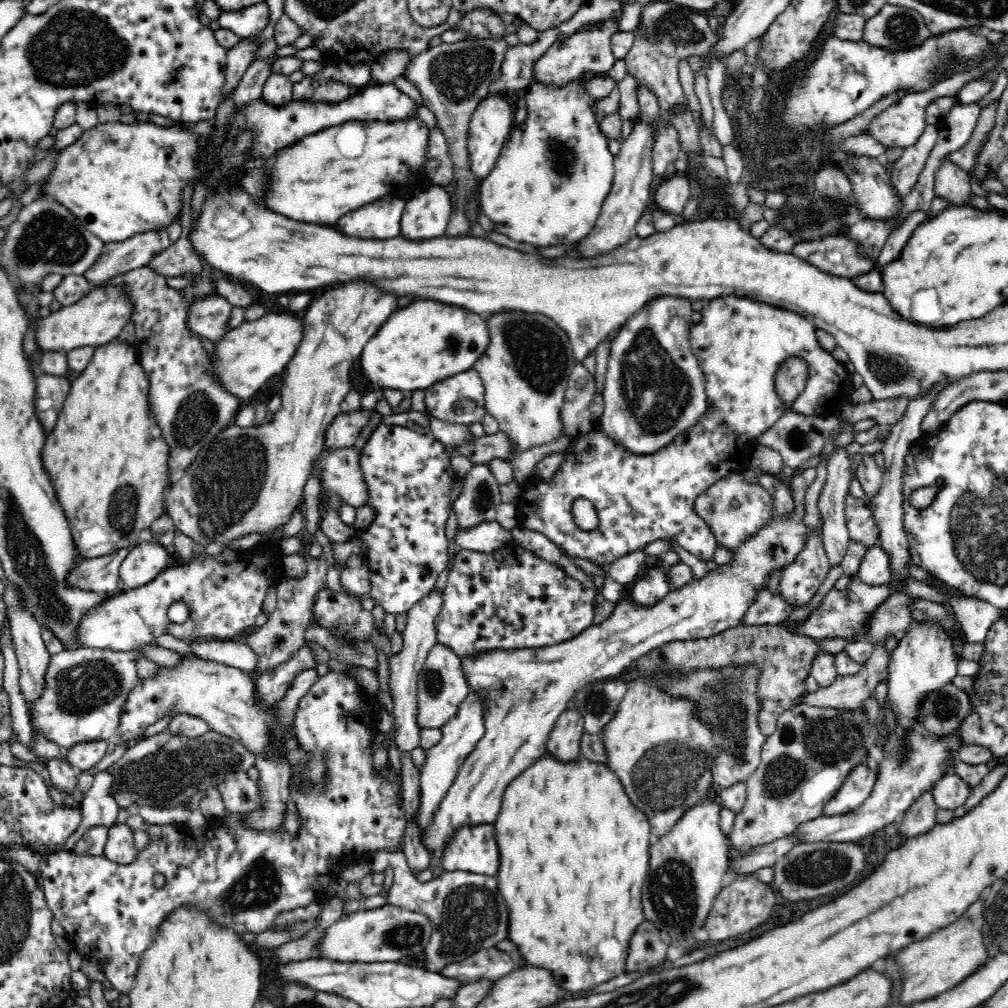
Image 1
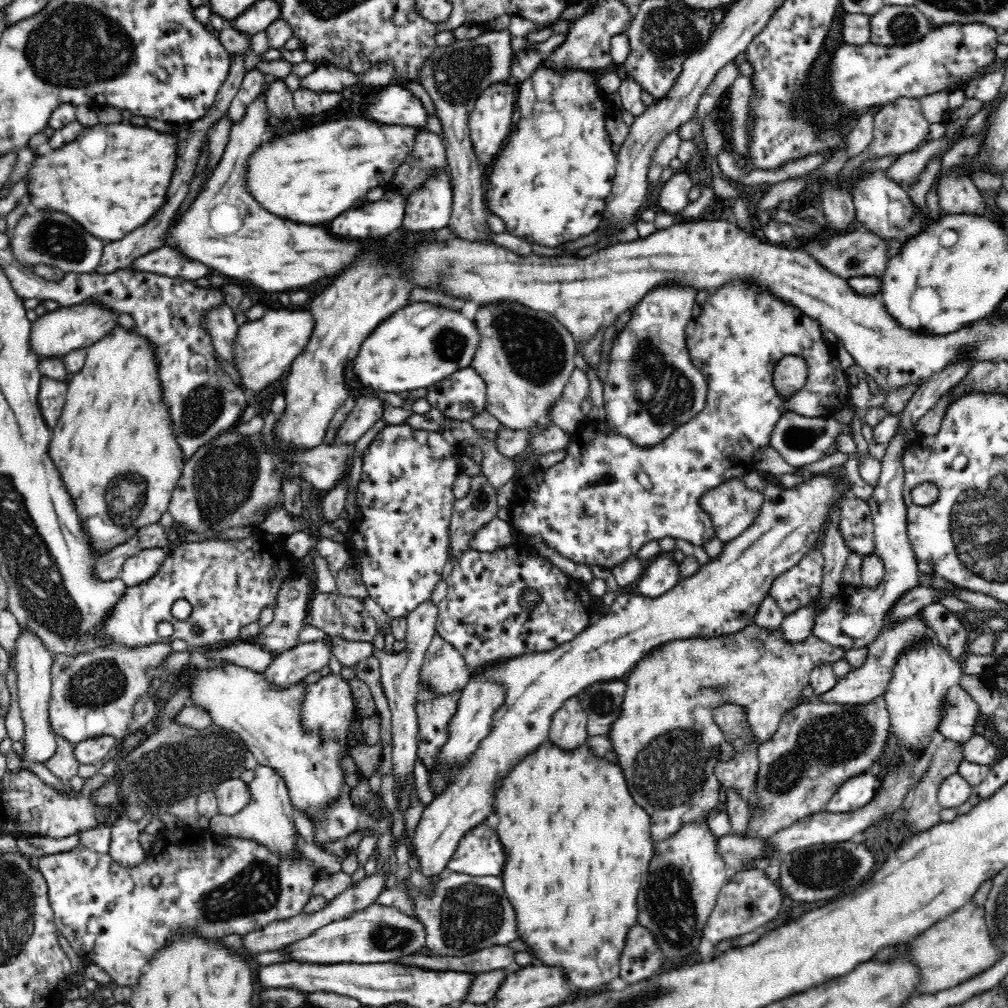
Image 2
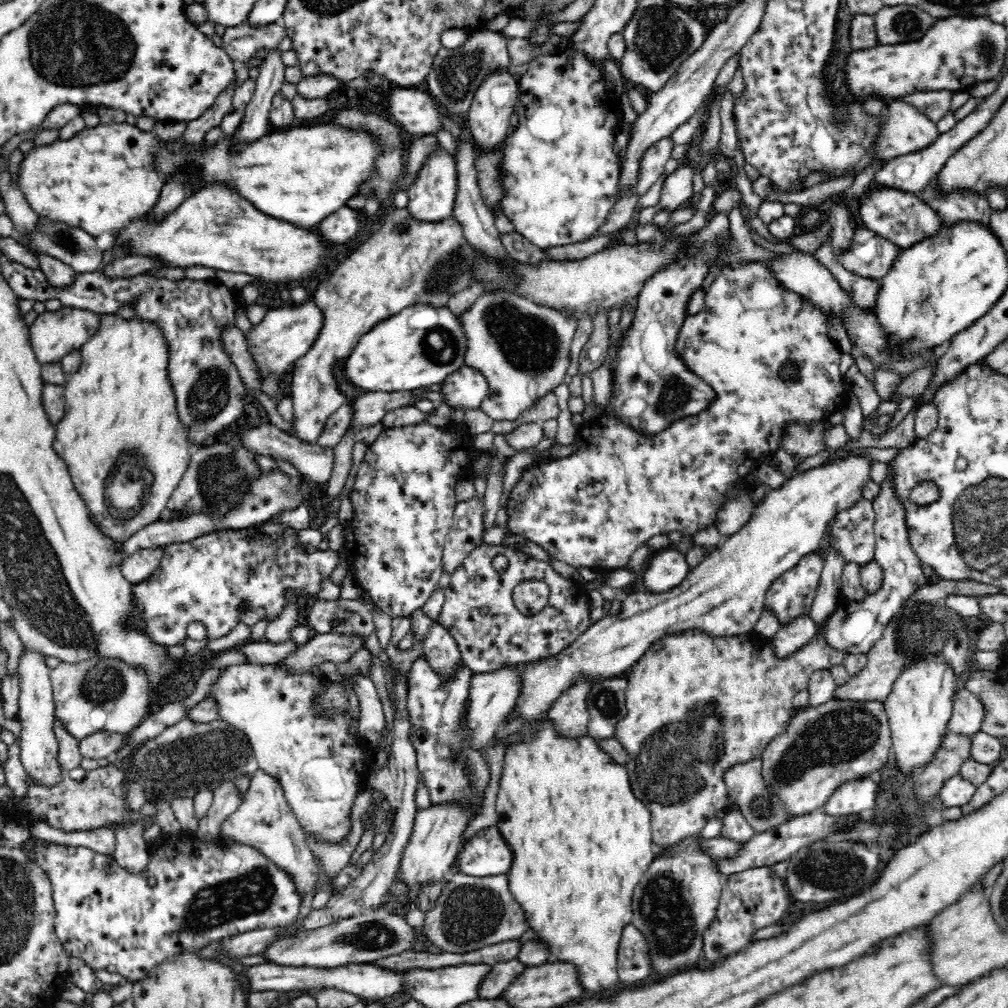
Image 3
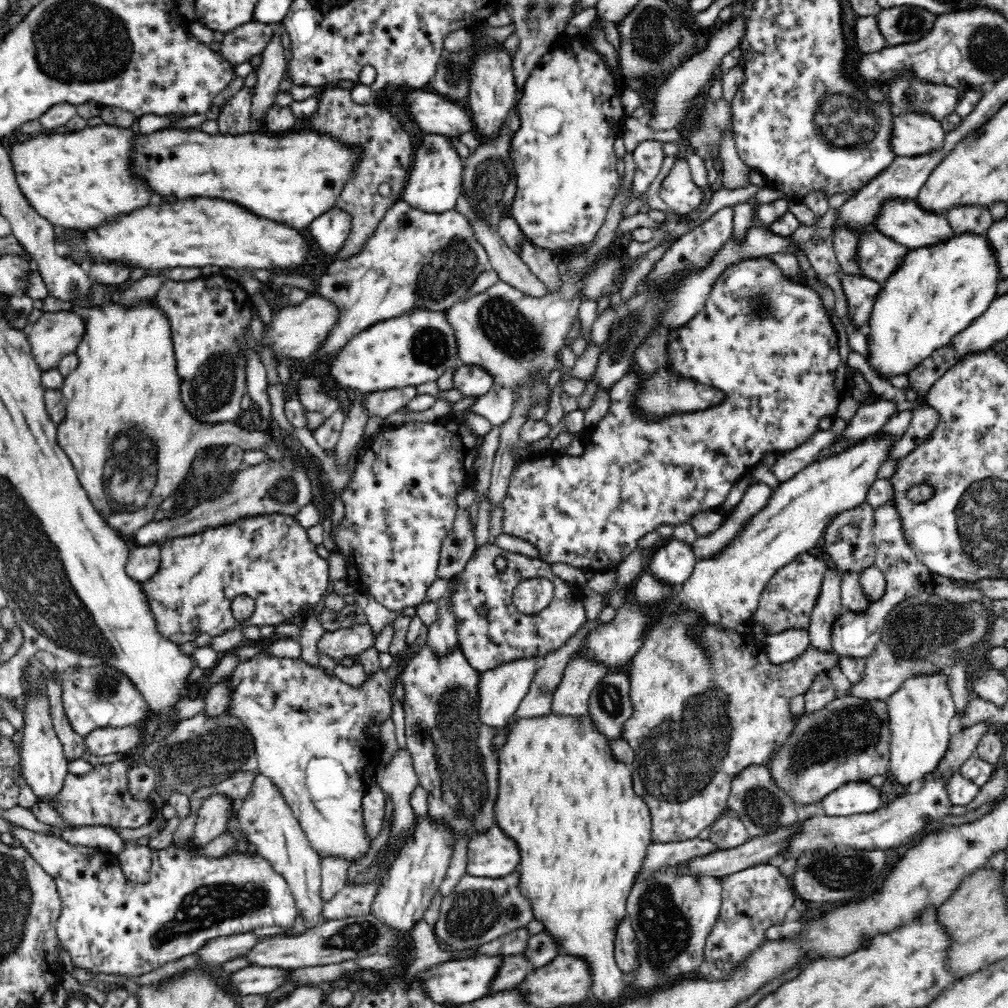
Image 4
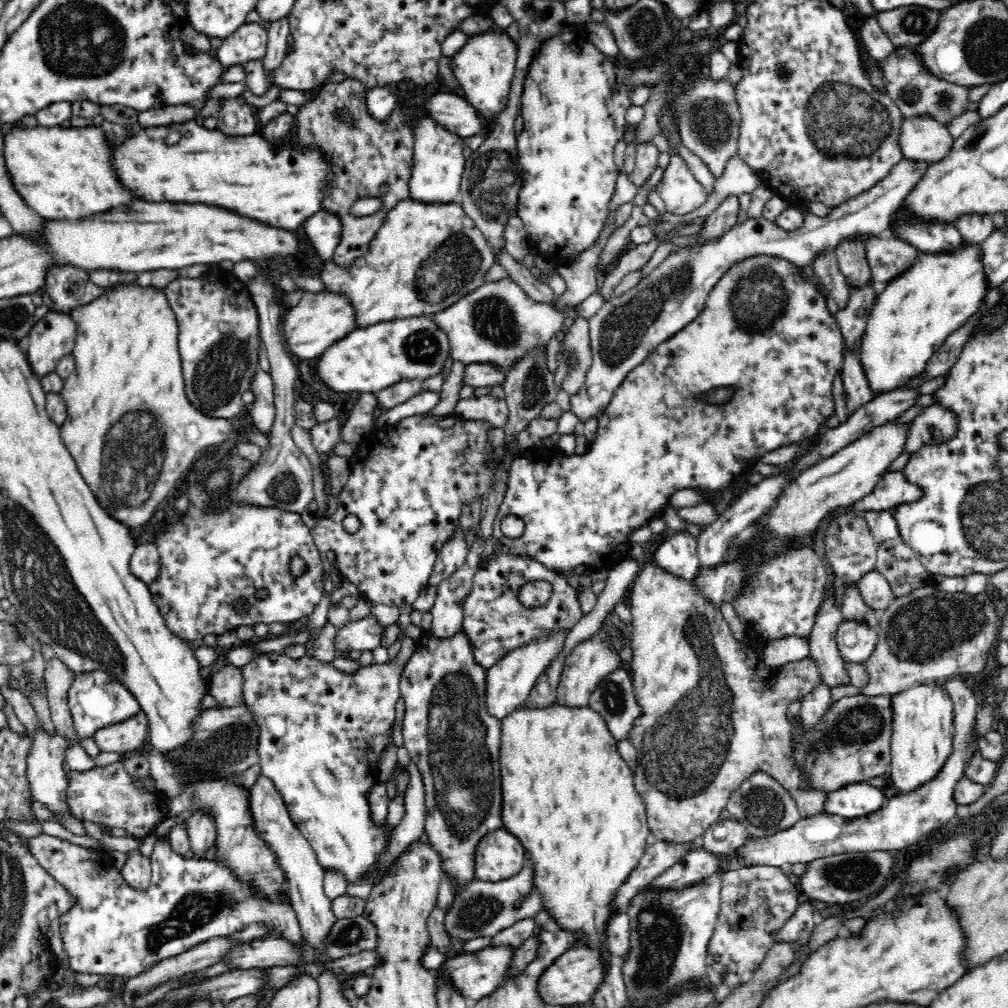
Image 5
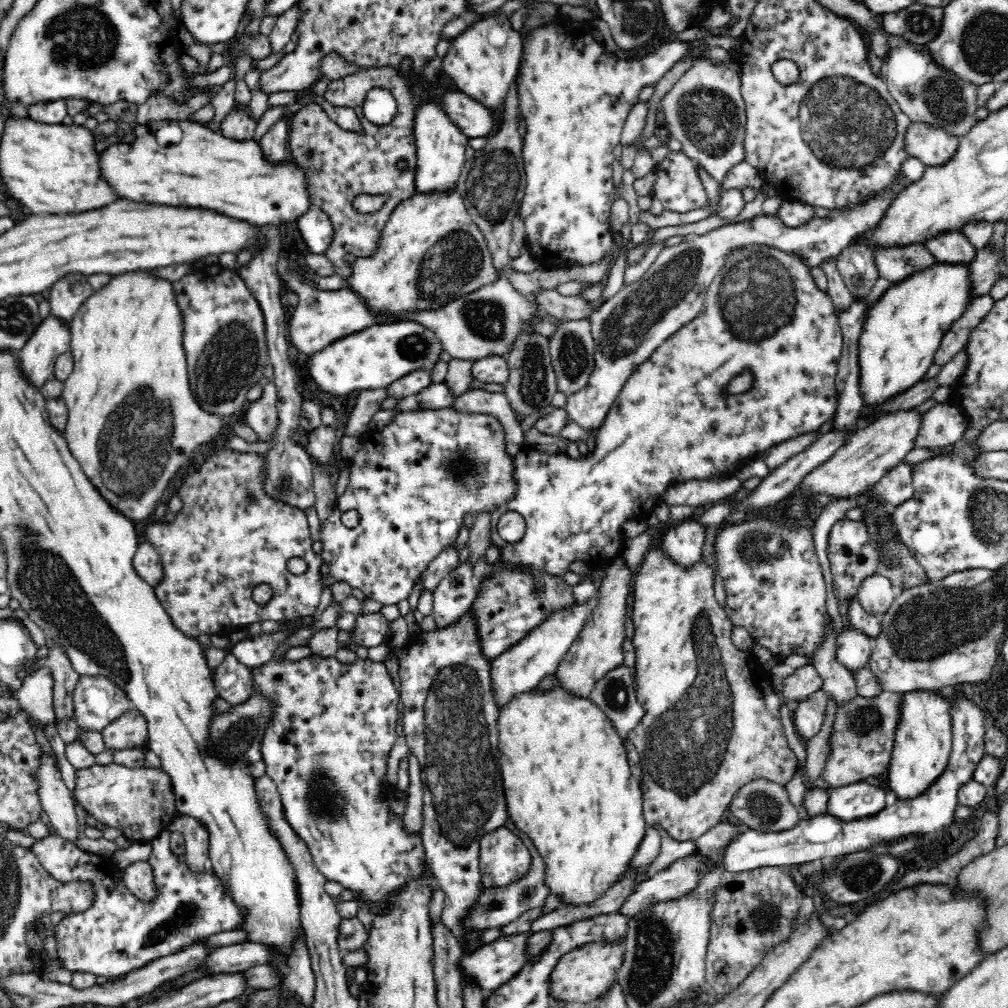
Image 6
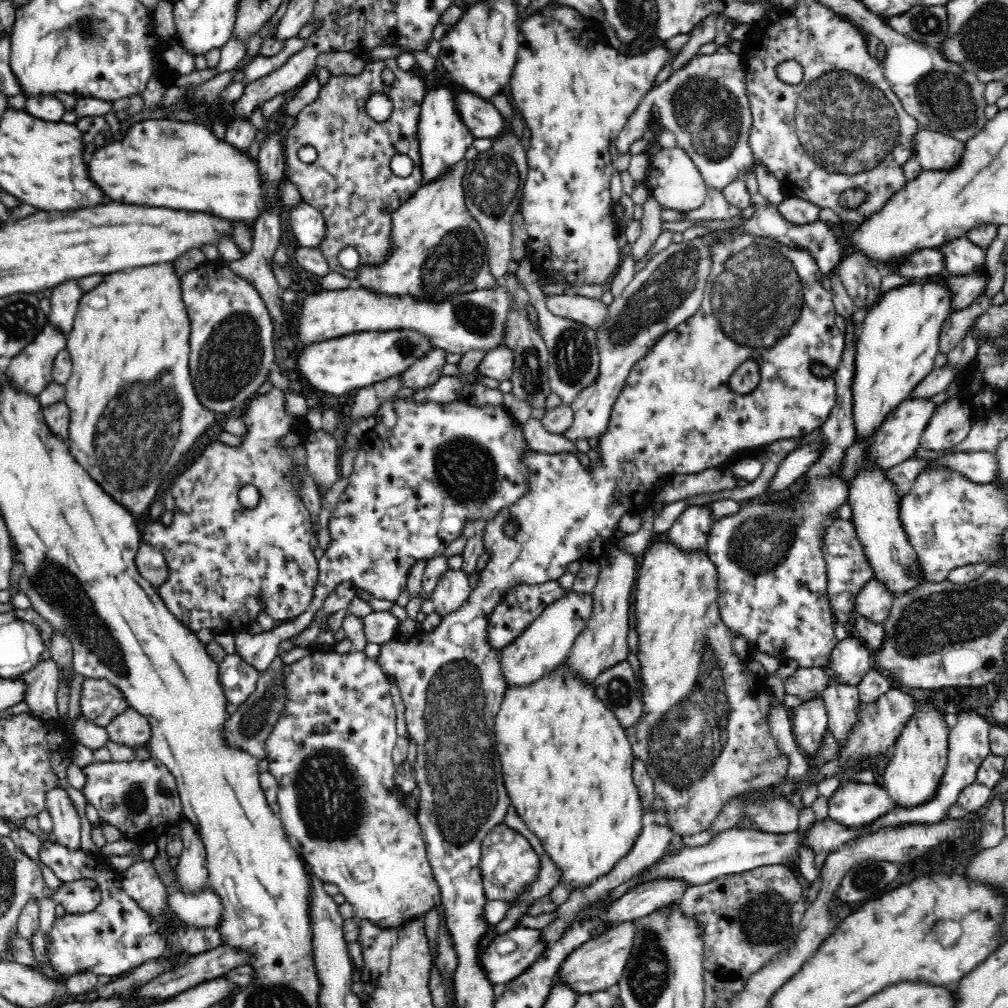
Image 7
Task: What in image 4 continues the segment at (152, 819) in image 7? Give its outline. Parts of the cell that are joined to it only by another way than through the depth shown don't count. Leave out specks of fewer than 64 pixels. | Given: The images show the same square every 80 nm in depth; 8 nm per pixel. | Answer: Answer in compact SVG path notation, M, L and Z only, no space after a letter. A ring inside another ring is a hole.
M120 760L105 765L98 764L87 775L68 773L60 792L56 792L52 798L36 796L36 803L39 802L50 805L62 821L71 827L140 828L158 814L146 800L138 802L128 793L126 764Z

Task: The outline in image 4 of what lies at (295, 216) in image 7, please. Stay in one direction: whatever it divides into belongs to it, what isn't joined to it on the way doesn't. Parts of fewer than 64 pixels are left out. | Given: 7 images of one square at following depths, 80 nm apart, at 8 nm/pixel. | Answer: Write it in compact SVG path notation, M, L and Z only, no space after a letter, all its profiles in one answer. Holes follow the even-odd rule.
M334 207L321 217L313 220L307 227L312 238L326 254L339 251L348 240L352 217L343 210Z

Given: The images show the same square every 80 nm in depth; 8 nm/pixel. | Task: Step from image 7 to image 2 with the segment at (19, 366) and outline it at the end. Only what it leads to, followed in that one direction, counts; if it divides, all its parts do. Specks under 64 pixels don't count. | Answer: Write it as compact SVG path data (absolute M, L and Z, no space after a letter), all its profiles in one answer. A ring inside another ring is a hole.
M84 300L82 304L69 307L59 307L55 311L47 311L45 315L32 321L31 348L39 358L63 357L70 351L91 347L108 336L119 324L122 312L101 306L95 300Z

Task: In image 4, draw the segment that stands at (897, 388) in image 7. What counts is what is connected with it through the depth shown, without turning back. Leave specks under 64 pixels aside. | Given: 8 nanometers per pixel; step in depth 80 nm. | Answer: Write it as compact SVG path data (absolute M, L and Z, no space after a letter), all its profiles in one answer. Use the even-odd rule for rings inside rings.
M954 232L952 238L944 242L936 242L934 246L918 246L910 248L902 258L902 265L886 280L876 297L869 320L869 364L876 366L881 378L894 374L908 374L916 368L924 358L932 352L951 342L956 334L968 328L972 321L982 316L991 302L998 297L1000 281L1000 265L995 250L989 244L989 238L975 232Z

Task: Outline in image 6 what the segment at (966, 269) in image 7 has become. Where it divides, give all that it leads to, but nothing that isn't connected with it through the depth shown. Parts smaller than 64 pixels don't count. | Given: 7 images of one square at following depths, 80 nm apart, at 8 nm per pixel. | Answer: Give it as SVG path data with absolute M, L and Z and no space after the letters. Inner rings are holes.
M960 231L944 232L940 236L922 240L922 245L934 255L936 260L948 264L964 265L965 262L972 262L977 250Z

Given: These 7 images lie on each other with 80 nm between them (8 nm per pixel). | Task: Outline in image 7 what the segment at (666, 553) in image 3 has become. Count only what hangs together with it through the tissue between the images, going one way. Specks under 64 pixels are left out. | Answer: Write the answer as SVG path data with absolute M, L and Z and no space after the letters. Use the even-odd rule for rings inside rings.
M690 506L666 532L667 541L684 553L706 551L712 524L709 506Z

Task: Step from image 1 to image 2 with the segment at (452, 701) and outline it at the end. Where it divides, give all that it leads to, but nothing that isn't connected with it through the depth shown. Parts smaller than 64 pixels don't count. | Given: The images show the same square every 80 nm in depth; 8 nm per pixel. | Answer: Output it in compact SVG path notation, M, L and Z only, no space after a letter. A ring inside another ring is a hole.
M438 633L434 635L420 671L420 681L424 689L432 691L432 695L451 695L461 692L471 679L471 670L458 650L442 639Z

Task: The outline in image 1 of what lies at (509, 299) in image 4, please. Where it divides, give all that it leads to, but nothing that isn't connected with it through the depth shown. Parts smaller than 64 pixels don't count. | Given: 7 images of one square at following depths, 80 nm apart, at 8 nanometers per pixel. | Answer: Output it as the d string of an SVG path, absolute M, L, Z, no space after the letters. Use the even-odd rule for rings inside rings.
M499 312L486 317L491 339L484 354L473 366L479 372L485 386L485 409L499 424L499 430L508 435L512 452L505 460L514 468L513 458L532 447L541 447L566 436L570 442L573 436L565 431L560 417L565 399L566 387L578 362L566 331L551 318L541 314L524 312Z

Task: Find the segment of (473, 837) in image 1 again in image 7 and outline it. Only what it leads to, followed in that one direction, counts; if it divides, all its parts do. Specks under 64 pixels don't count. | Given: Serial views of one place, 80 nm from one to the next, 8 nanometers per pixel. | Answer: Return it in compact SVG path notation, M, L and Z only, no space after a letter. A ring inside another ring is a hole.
M503 822L496 825L484 837L481 845L479 867L483 876L483 887L487 900L512 900L538 876L538 870L540 870L538 854L534 852L528 839Z

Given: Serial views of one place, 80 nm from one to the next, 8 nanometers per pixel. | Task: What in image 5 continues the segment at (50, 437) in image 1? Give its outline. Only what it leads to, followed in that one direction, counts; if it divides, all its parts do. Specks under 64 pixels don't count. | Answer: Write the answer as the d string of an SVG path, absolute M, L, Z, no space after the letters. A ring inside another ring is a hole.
M134 283L128 284L109 294L96 297L88 304L76 306L76 308L72 308L68 312L77 322L77 337L72 352L75 358L75 370L72 375L68 375L64 379L62 390L59 392L64 399L67 412L64 424L59 426L62 442L66 445L70 455L72 455L80 475L84 478L86 485L91 488L91 492L95 494L95 498L101 508L104 508L110 517L114 517L116 521L125 524L130 530L142 527L159 510L160 504L166 500L166 496L170 494L170 491L176 488L178 480L195 462L198 458L198 452L202 448L224 444L224 442L234 442L236 444L240 441L250 442L250 440L247 435L240 435L228 419L204 416L198 409L192 407L192 403L188 401L186 391L184 391L182 359L178 355L178 321L176 321L174 311L168 307L168 301L166 301L166 295L164 295L162 289L138 287Z

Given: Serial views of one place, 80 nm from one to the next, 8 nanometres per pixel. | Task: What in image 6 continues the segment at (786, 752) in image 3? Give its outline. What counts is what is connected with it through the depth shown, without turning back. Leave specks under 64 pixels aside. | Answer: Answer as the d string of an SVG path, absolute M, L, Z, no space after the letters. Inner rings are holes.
M882 691L872 698L858 695L844 704L837 704L830 734L831 752L820 774L826 790L858 783L887 770L893 752L896 724L900 720L900 696L901 693Z

